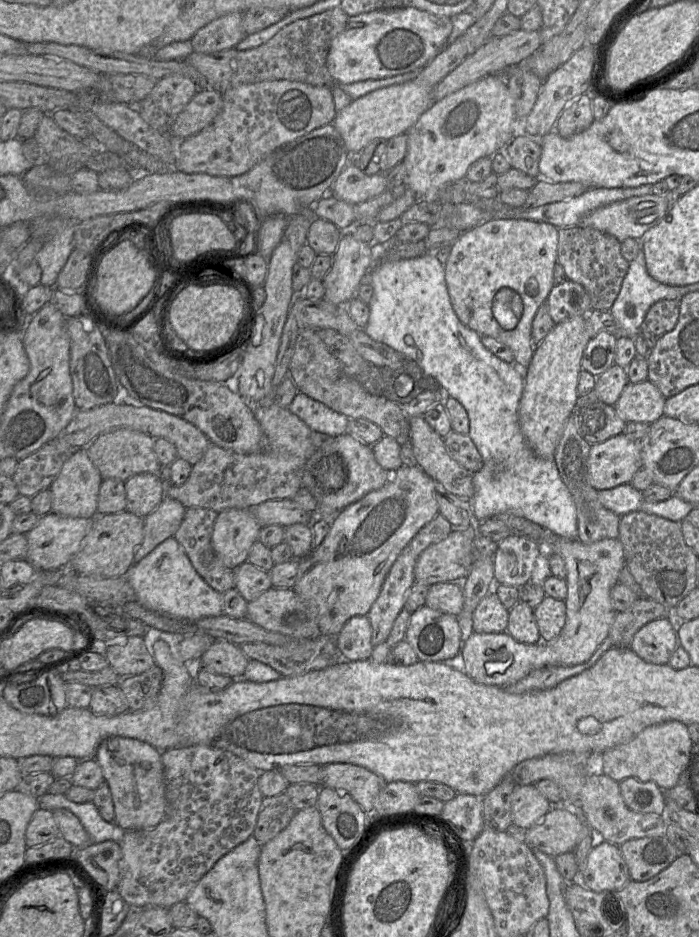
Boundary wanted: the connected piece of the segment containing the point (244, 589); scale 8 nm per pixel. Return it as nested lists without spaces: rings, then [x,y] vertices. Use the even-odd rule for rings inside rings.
[[[246,561],[234,570],[234,587],[247,602],[272,588],[269,573]]]

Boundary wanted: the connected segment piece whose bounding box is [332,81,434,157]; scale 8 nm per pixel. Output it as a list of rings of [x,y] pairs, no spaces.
[[[408,81],[372,91],[336,112],[332,124],[341,134],[349,155],[355,157],[373,140],[389,140],[406,133],[434,102],[432,90]]]

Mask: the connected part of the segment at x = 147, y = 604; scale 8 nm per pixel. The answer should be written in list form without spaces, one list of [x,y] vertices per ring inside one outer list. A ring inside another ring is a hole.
[[[172,536],[133,565],[124,577],[143,607],[179,619],[198,620],[222,614],[222,594],[208,585],[196,572],[183,547]]]

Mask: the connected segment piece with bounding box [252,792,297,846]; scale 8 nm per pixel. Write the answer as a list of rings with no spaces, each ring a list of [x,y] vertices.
[[[284,792],[276,796],[263,797],[252,836],[261,846],[264,845],[290,823],[296,811]]]

